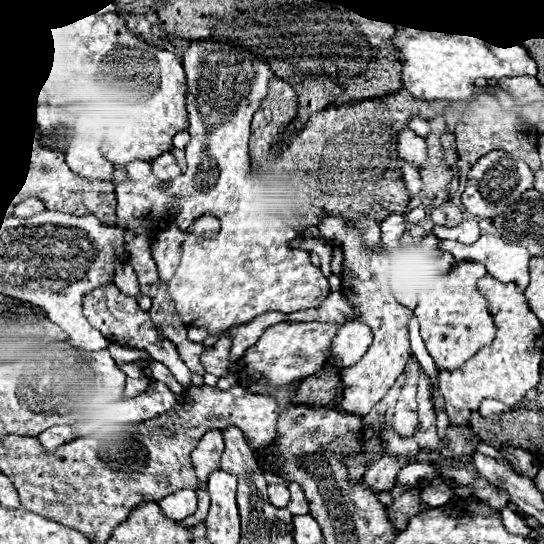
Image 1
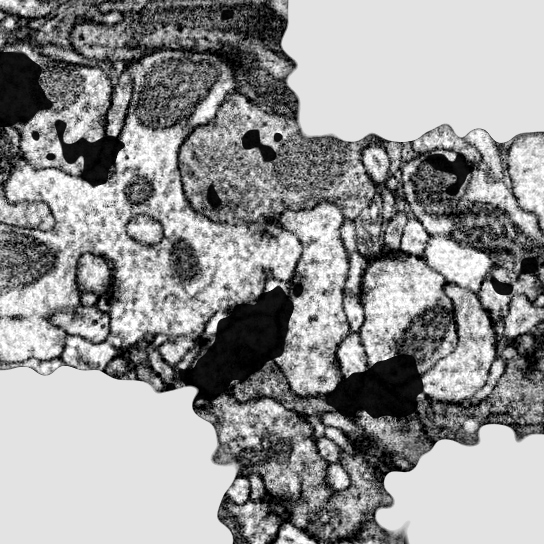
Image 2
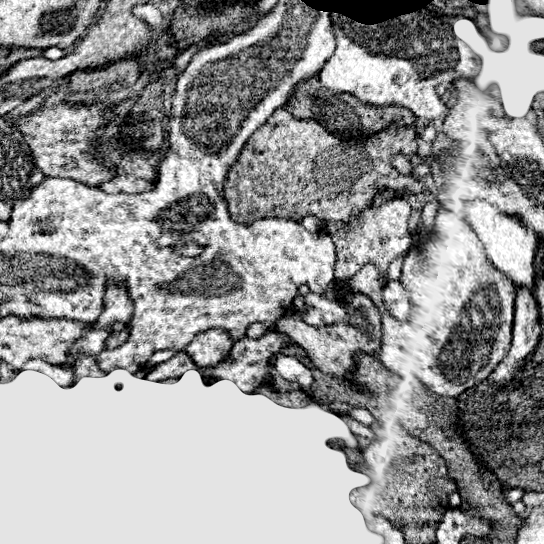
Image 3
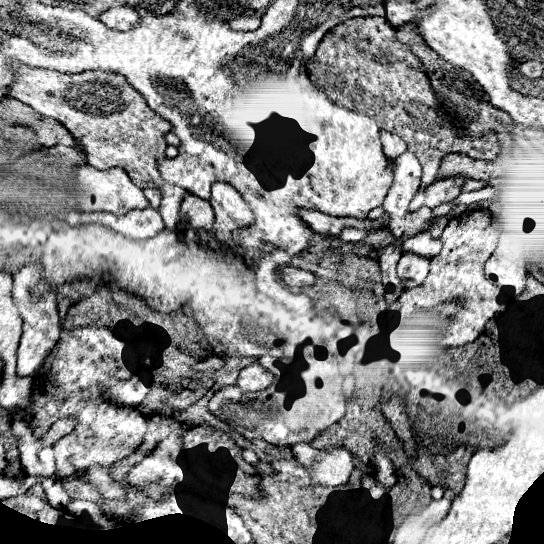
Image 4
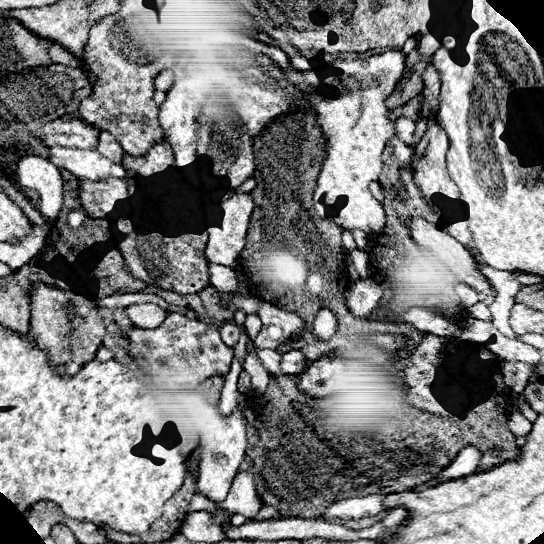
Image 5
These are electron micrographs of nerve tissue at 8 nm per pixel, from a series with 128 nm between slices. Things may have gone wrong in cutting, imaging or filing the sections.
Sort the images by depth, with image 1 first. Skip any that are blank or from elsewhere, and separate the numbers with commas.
1, 2, 3, 4, 5

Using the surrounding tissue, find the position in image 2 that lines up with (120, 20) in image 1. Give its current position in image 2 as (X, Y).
(46, 33)

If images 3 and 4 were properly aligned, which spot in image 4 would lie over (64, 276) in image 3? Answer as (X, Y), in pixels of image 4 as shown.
(158, 79)

